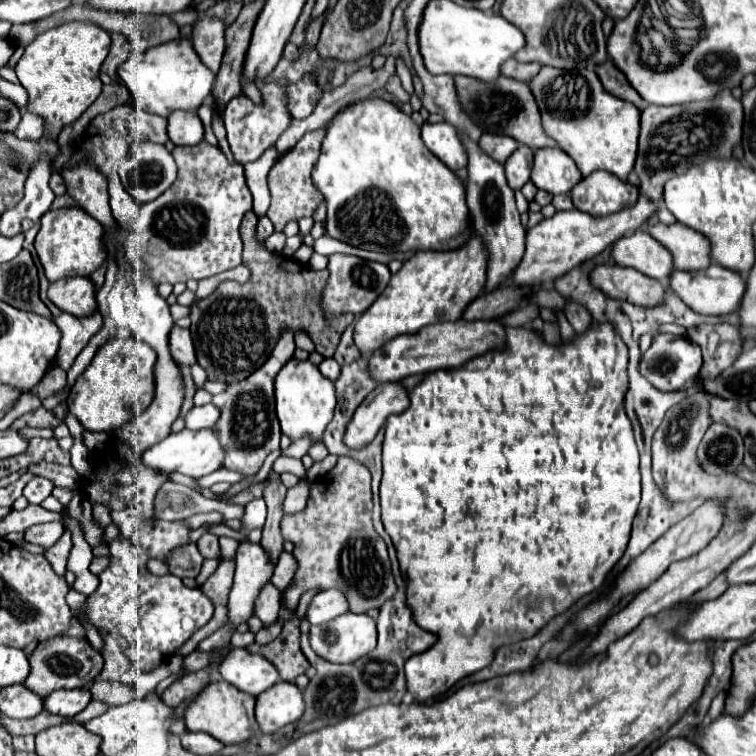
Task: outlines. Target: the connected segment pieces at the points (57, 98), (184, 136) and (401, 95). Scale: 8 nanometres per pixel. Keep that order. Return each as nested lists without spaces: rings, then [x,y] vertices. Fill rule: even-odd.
[[[70,21],[64,23],[56,29],[48,29],[42,35],[38,35],[26,49],[24,55],[20,57],[20,61],[16,63],[16,75],[22,83],[22,87],[28,91],[30,95],[30,107],[28,111],[38,113],[40,117],[44,117],[46,121],[46,137],[48,139],[56,139],[58,133],[62,131],[62,127],[70,125],[72,121],[76,121],[100,95],[102,91],[102,81],[98,77],[100,73],[100,65],[106,59],[108,51],[110,51],[110,33],[106,29],[102,29],[96,23],[90,21]]]
[[[172,111],[168,117],[168,137],[174,145],[198,145],[204,137],[200,117],[192,111]]]
[[[394,75],[388,83],[386,83],[386,87],[384,87],[398,103],[408,103],[410,101],[410,95],[402,89],[402,85],[400,85],[400,79],[398,79],[398,75]]]

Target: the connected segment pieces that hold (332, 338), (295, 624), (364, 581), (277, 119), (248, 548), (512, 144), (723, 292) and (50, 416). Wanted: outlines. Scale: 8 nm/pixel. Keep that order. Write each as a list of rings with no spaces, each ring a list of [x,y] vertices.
[[[248,211],[240,225],[240,237],[244,243],[242,263],[254,269],[250,283],[240,285],[234,281],[222,283],[210,297],[192,305],[192,339],[200,367],[208,373],[210,381],[234,383],[246,379],[252,371],[260,369],[272,353],[282,327],[304,329],[312,337],[316,351],[324,357],[332,357],[340,335],[352,323],[354,315],[344,313],[336,319],[326,319],[320,307],[320,295],[324,283],[328,283],[328,271],[314,271],[300,265],[292,257],[270,253],[254,237],[258,217]]]
[[[284,605],[280,607],[280,619],[282,619],[282,633],[268,645],[252,643],[246,647],[250,653],[260,653],[266,657],[280,673],[282,681],[294,681],[298,675],[302,675],[310,663],[300,651],[300,623],[294,615],[294,611],[288,611]]]
[[[338,457],[336,467],[334,467],[330,473],[326,473],[324,477],[318,477],[318,479],[312,483],[312,487],[310,487],[310,497],[308,497],[306,507],[304,507],[302,511],[298,511],[296,515],[284,515],[284,519],[282,519],[282,537],[284,537],[286,541],[292,541],[292,543],[294,543],[294,551],[292,551],[292,553],[294,553],[296,559],[298,559],[298,571],[296,571],[296,575],[294,575],[294,581],[292,581],[290,589],[284,591],[284,597],[282,597],[282,603],[284,603],[288,609],[292,609],[292,607],[296,609],[300,595],[302,595],[304,591],[308,591],[308,589],[314,589],[314,587],[320,587],[320,589],[332,589],[332,587],[334,587],[334,589],[340,589],[340,591],[346,595],[352,613],[366,613],[368,609],[378,609],[378,607],[384,605],[384,601],[388,601],[388,599],[396,593],[396,583],[394,583],[394,577],[392,577],[392,569],[390,569],[390,559],[388,559],[386,543],[382,541],[382,537],[380,537],[380,535],[374,531],[374,527],[372,527],[370,471],[368,471],[362,463],[358,463],[356,459],[352,459],[352,457]]]
[[[264,83],[260,91],[264,97],[264,105],[254,105],[246,97],[234,97],[224,109],[224,125],[228,131],[230,151],[242,165],[256,161],[270,145],[276,143],[280,133],[290,125],[290,113],[286,109],[286,83]]]
[[[240,543],[236,553],[234,587],[228,597],[228,619],[234,629],[252,617],[254,601],[260,587],[272,577],[272,563],[268,553],[258,543]]]
[[[484,133],[478,141],[480,149],[484,149],[486,155],[490,155],[492,159],[496,159],[498,163],[504,163],[518,147],[518,141],[508,137],[508,135],[492,135],[492,133]]]
[[[712,263],[704,271],[672,271],[670,287],[696,313],[724,315],[724,313],[730,313],[730,311],[734,313],[738,309],[740,299],[742,299],[742,295],[746,291],[746,281],[744,281],[744,277],[740,273],[724,269],[724,267],[716,265],[716,263]]]
[[[40,407],[40,409],[36,409],[36,411],[32,411],[32,413],[26,413],[26,415],[22,415],[20,419],[16,419],[14,423],[12,423],[12,429],[22,429],[22,427],[48,427],[48,429],[54,429],[54,427],[58,427],[62,421],[54,415],[54,411],[48,411],[48,409],[44,409],[44,407]]]

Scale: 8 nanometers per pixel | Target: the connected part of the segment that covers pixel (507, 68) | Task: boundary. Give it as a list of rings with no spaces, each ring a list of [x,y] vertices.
[[[508,59],[508,63],[500,67],[500,73],[516,81],[526,81],[526,79],[532,79],[536,71],[540,71],[540,67],[542,67],[540,63],[520,63],[516,59]]]

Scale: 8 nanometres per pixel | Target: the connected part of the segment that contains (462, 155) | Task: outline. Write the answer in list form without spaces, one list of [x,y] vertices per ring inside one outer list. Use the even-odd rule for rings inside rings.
[[[446,121],[434,123],[434,125],[424,123],[422,125],[422,141],[452,171],[466,167],[468,155],[464,151],[464,145],[458,137],[456,127],[452,127],[450,123],[446,123]]]

